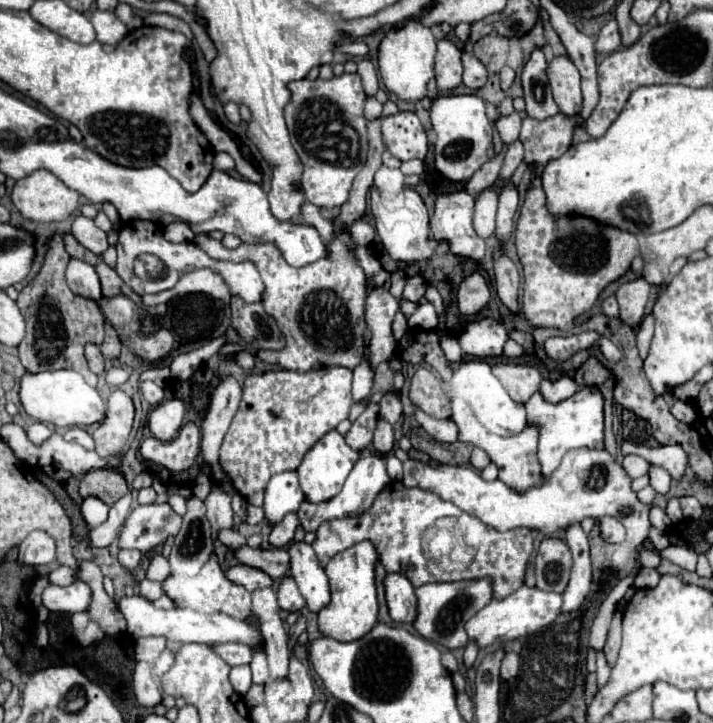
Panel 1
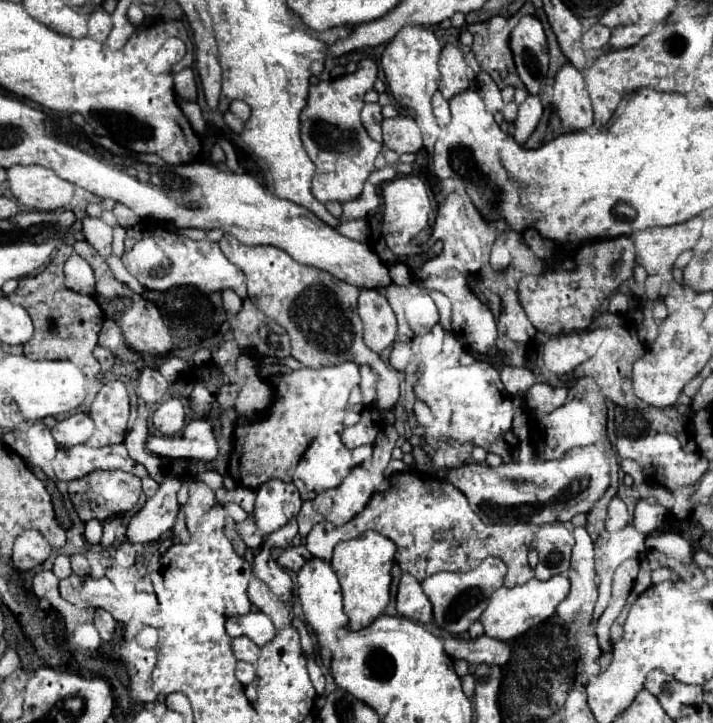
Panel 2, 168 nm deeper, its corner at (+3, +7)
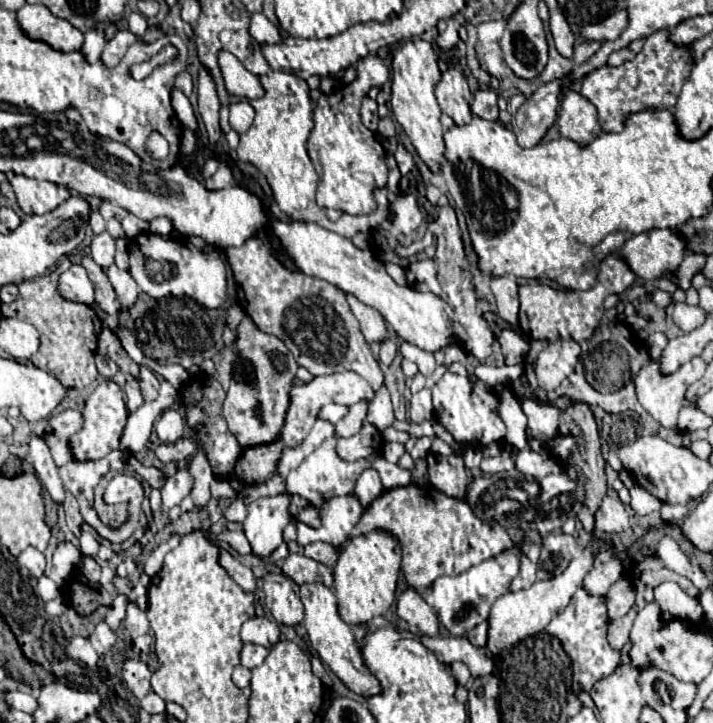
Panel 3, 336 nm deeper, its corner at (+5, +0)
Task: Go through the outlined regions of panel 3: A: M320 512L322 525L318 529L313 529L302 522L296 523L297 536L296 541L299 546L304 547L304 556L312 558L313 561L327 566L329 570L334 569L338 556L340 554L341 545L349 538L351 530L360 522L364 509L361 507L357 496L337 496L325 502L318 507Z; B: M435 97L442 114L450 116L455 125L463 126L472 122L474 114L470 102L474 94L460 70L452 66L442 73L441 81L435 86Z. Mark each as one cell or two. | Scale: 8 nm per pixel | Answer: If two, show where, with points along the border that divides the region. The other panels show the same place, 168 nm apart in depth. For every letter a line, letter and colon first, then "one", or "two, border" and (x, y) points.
A: two, border (304, 547), (308, 543), (320, 540), (340, 548)
B: one

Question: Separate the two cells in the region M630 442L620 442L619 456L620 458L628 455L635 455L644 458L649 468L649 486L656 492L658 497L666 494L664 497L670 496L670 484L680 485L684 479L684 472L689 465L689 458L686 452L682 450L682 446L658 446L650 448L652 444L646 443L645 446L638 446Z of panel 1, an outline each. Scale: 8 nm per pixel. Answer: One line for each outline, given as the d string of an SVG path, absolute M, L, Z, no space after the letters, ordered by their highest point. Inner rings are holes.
M620 442L620 458L628 455L642 457L650 465L661 466L667 474L670 474L674 484L680 485L689 465L689 458L682 450L682 446L658 446L654 444L656 448L650 448L652 445L650 443L646 443L645 446L638 446L638 444L632 444L633 442Z
M651 465L649 468L649 486L651 486L656 492L658 497L662 497L662 494L666 494L664 497L670 496L670 484L673 486L674 481L670 474L666 473L661 466Z

